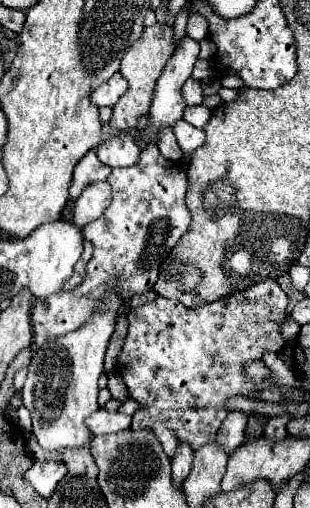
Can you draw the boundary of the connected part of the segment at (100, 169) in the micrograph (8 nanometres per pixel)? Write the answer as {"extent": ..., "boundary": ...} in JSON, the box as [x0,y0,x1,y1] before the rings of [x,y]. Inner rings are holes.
{"extent":[70,151,110,199],"boundary":[[[88,151],[80,163],[76,165],[74,169],[74,179],[72,179],[72,187],[70,187],[70,197],[76,199],[82,189],[94,181],[100,181],[100,179],[108,179],[110,175],[110,167],[108,165],[102,165],[96,157],[96,151]]]}

